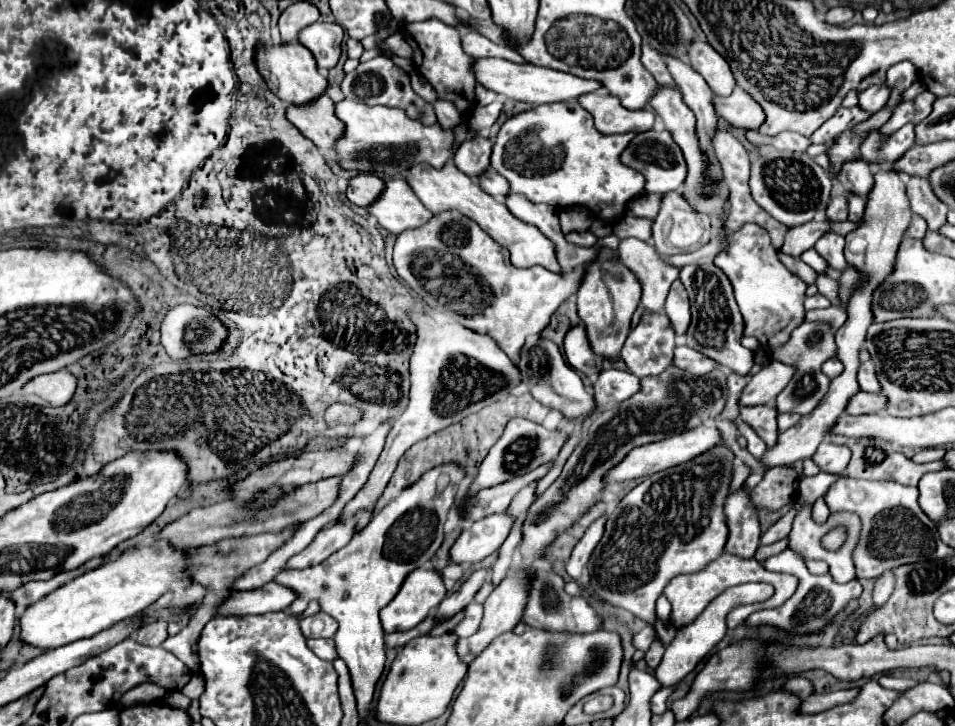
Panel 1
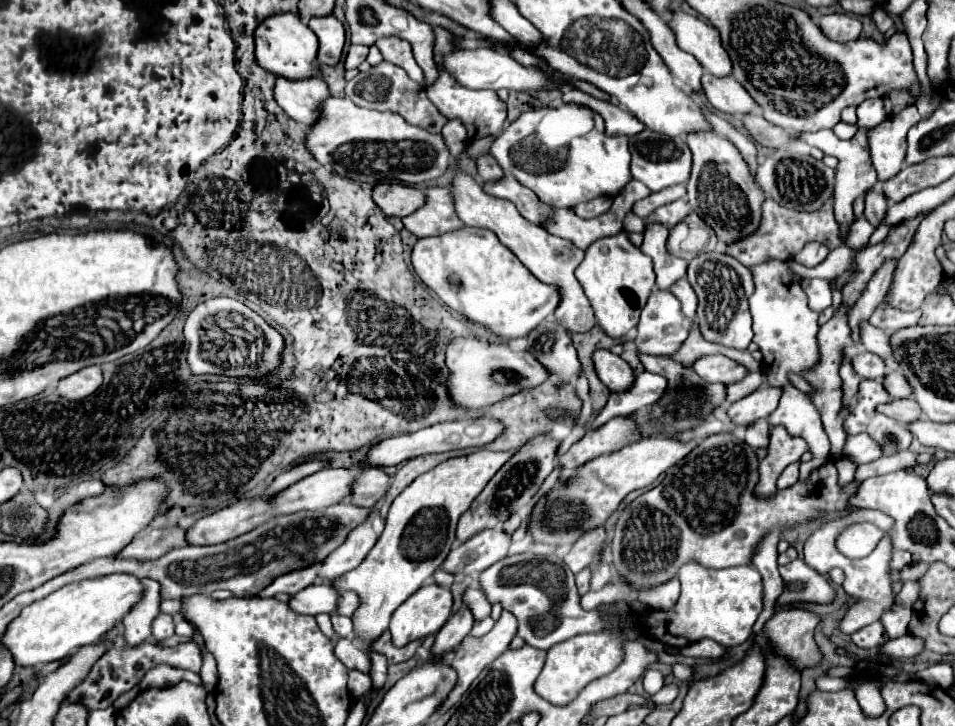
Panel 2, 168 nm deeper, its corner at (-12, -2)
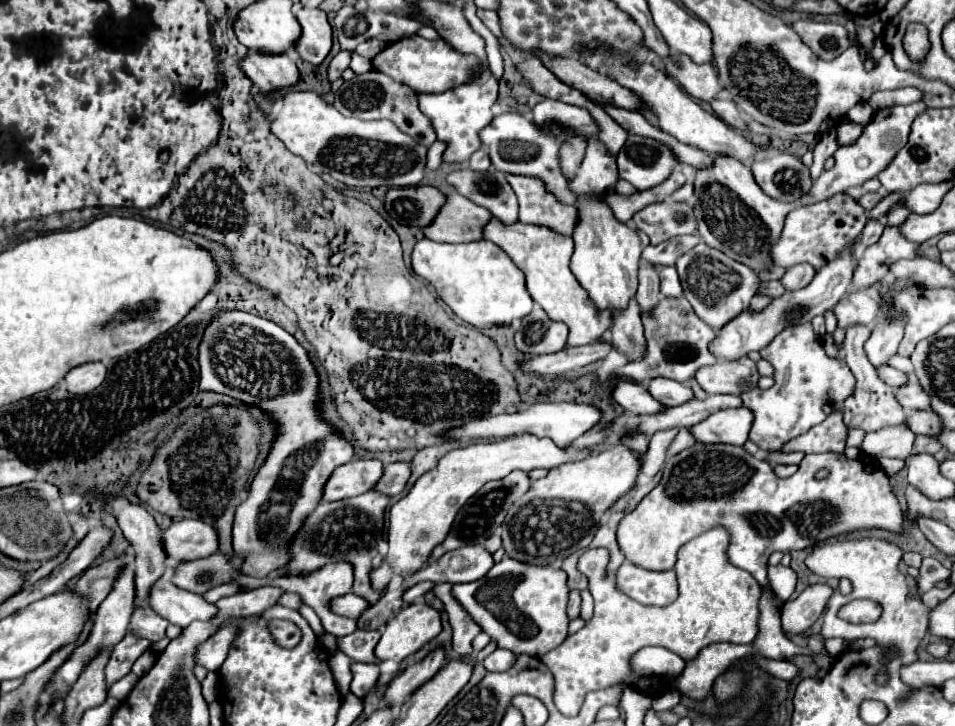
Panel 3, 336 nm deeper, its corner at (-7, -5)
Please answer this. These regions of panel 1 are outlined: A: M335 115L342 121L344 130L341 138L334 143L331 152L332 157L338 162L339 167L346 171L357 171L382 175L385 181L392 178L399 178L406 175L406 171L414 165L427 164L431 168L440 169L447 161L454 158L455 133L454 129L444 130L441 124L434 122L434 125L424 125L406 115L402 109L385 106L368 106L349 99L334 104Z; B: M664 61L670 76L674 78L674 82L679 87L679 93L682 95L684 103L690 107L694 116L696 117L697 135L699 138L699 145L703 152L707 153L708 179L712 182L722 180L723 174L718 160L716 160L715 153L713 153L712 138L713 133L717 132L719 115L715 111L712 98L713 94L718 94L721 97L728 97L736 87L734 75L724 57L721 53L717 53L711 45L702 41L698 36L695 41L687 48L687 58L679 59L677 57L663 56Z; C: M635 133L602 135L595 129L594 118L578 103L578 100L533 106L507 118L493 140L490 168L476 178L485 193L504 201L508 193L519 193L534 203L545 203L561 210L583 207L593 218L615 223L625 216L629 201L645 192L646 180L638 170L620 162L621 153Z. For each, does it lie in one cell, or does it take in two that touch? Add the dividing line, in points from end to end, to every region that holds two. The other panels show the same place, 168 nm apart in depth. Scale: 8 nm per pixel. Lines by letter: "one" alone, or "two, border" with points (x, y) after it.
A: one
B: two, border (686, 58), (701, 76), (713, 93)
C: two, border (490, 168), (496, 170), (507, 181), (511, 191)

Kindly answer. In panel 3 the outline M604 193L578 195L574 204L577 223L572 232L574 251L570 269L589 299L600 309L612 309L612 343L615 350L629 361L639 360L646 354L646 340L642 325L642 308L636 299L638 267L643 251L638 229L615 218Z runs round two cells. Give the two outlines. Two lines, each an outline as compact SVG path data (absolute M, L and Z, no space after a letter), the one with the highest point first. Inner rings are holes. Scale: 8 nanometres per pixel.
M604 193L578 195L574 204L577 223L572 232L574 251L570 269L589 299L600 309L617 311L627 307L638 289L638 267L643 251L638 229L615 218Z
M636 297L631 298L627 307L612 313L612 343L615 350L629 361L639 360L646 354L646 340L641 318L642 308Z

